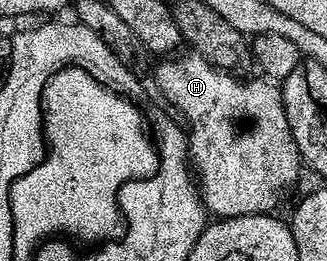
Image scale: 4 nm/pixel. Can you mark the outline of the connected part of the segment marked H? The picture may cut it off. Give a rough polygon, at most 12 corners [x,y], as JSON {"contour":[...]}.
{"contour":[[194,53],[155,71],[215,219],[299,179],[283,92]]}

